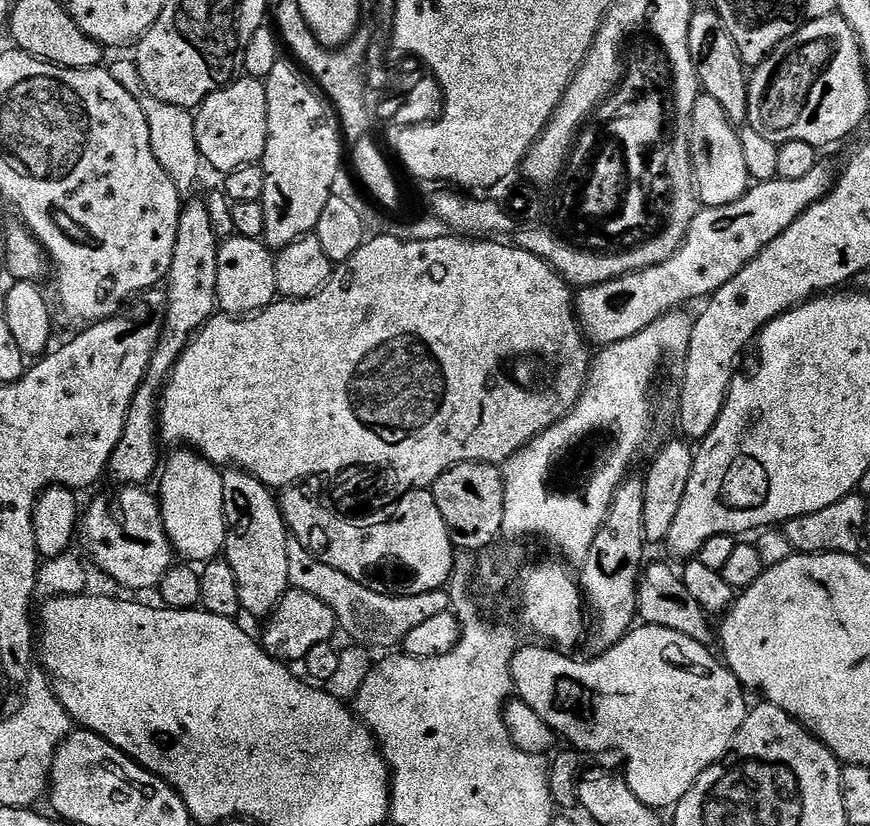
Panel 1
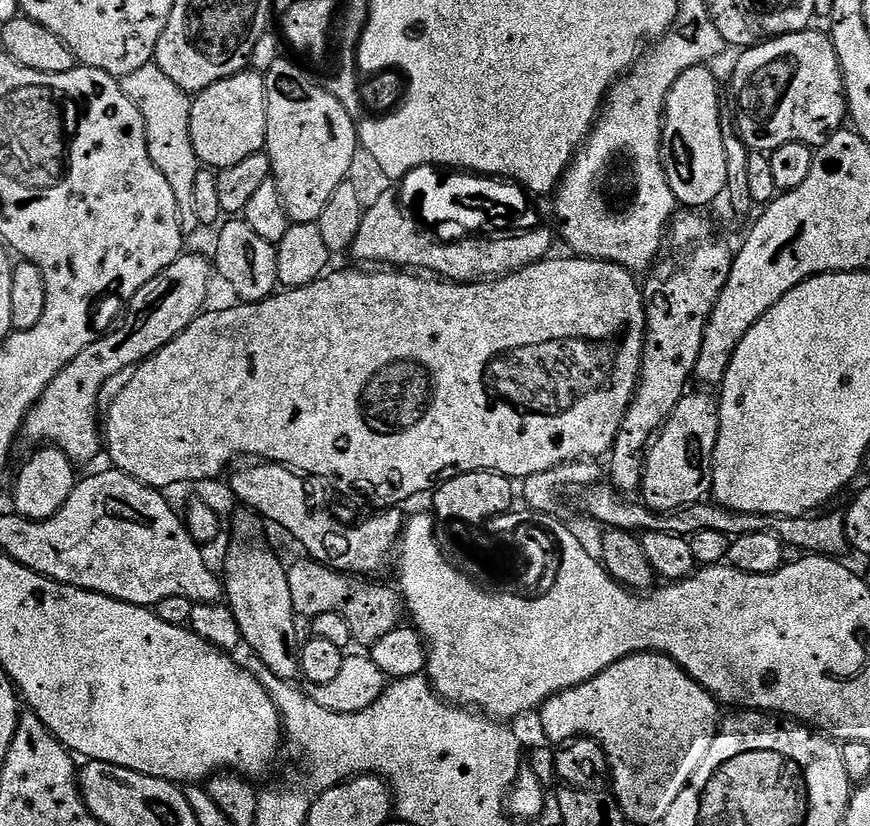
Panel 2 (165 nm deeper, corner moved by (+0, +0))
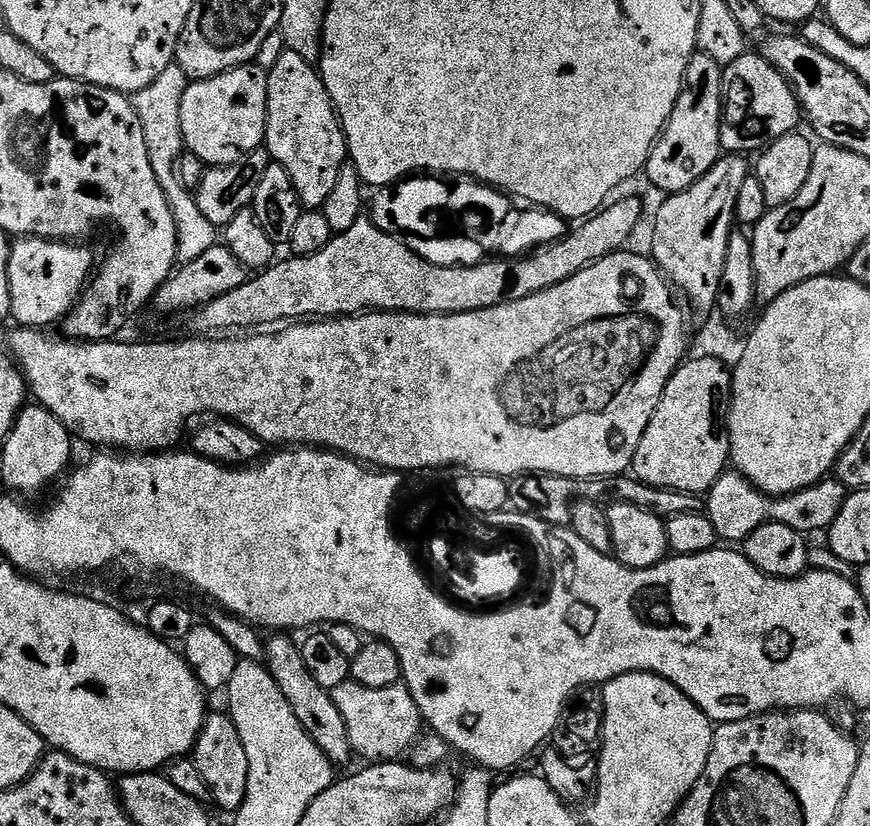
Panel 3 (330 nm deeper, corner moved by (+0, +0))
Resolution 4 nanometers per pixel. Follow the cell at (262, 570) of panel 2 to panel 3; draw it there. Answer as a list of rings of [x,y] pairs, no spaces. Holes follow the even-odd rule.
[[[272,634],[266,640],[266,667],[274,682],[278,682],[278,690],[286,694],[286,702],[290,702],[290,710],[294,710],[294,718],[318,742],[318,746],[332,761],[333,765],[340,766],[348,759],[353,759],[354,753],[350,746],[350,734],[346,734],[346,721],[338,706],[334,706],[334,698],[331,691],[322,686],[306,670],[306,662],[302,662],[300,644],[291,640],[288,634]],[[272,636],[272,637],[271,637]]]

